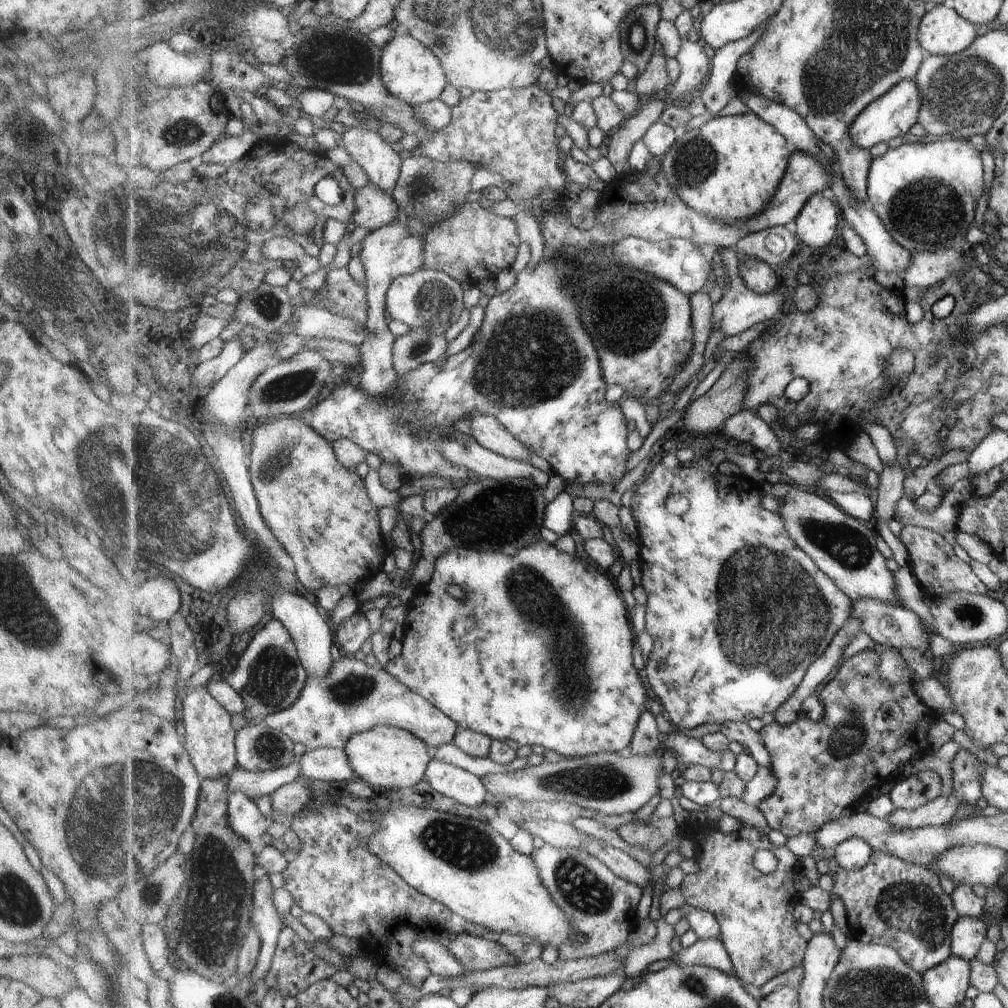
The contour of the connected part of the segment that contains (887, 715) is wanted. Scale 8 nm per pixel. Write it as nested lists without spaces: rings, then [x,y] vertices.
[[[878,644],[875,649],[859,652],[852,658],[849,658],[839,667],[833,680],[829,680],[825,684],[819,696],[824,712],[820,720],[815,722],[815,720],[811,720],[811,718],[802,716],[791,725],[781,725],[779,721],[774,721],[772,724],[764,726],[760,734],[767,751],[770,753],[772,763],[771,770],[776,775],[778,786],[776,787],[775,793],[768,800],[765,800],[758,809],[765,817],[771,829],[780,831],[783,835],[787,836],[788,839],[800,836],[801,834],[815,834],[823,828],[823,826],[829,824],[829,822],[834,822],[842,818],[845,808],[854,808],[855,804],[867,797],[867,794],[871,791],[876,790],[886,782],[890,782],[891,776],[895,774],[901,766],[909,763],[915,756],[923,756],[923,754],[929,752],[931,746],[927,741],[927,729],[941,717],[919,699],[918,692],[914,688],[914,674],[915,672],[912,670],[910,663],[904,658],[901,651]]]

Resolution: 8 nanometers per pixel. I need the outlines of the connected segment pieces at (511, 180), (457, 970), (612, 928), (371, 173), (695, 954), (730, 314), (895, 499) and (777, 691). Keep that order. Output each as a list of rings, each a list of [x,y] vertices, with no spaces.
[[[532,85],[526,88],[519,89],[511,89],[505,88],[500,89],[499,91],[475,91],[473,94],[466,98],[461,98],[461,102],[457,104],[457,106],[452,108],[452,122],[445,126],[444,128],[437,129],[434,134],[427,139],[424,143],[421,143],[417,148],[424,157],[431,158],[432,160],[441,162],[441,163],[449,163],[450,161],[459,161],[459,160],[467,160],[471,163],[476,163],[477,165],[482,165],[489,169],[491,173],[495,173],[501,175],[503,178],[505,185],[509,185],[507,189],[506,196],[512,202],[515,202],[518,205],[518,214],[512,218],[513,221],[518,224],[518,232],[519,232],[519,240],[521,243],[525,243],[530,251],[530,258],[525,265],[526,270],[534,270],[538,264],[543,260],[544,251],[548,250],[545,248],[544,237],[542,236],[542,229],[540,228],[539,219],[531,214],[531,205],[533,204],[533,200],[535,198],[539,198],[541,194],[545,194],[545,192],[554,192],[559,193],[564,190],[565,186],[565,176],[562,172],[562,168],[559,168],[559,138],[555,136],[555,130],[557,130],[557,110],[553,108],[552,97],[547,94],[545,89],[542,89],[539,85]]]
[[[419,939],[415,942],[414,950],[430,966],[432,974],[452,977],[464,974],[465,966],[447,948],[432,939]]]
[[[544,844],[530,856],[568,924],[588,938],[588,941],[581,941],[577,945],[572,940],[561,942],[557,947],[557,961],[570,962],[602,956],[615,951],[620,943],[629,939],[639,922],[637,906],[643,898],[643,887],[620,878],[602,861],[579,849],[555,848],[551,844]]]
[[[363,126],[345,129],[342,142],[368,179],[391,194],[399,181],[404,162],[393,144],[382,138],[377,131],[364,130]]]
[[[721,938],[698,939],[691,947],[682,948],[678,953],[674,953],[671,960],[674,961],[674,965],[681,967],[702,965],[737,976],[731,956]]]
[[[707,247],[707,252],[717,253],[720,256],[722,264],[725,266],[730,286],[727,292],[720,298],[717,304],[714,304],[714,314],[712,328],[715,331],[719,331],[725,337],[735,337],[735,335],[745,332],[748,328],[751,328],[753,324],[759,324],[760,322],[766,323],[773,321],[777,316],[782,314],[781,308],[783,306],[783,297],[785,295],[784,290],[776,290],[769,295],[761,295],[747,287],[744,279],[741,277],[740,262],[738,261],[737,253],[733,249]]]
[[[896,459],[893,466],[884,466],[879,475],[879,489],[874,496],[876,504],[874,523],[882,522],[888,526],[896,518],[898,503],[904,498],[903,482],[907,474]]]
[[[659,463],[634,492],[629,510],[637,526],[642,588],[648,596],[645,631],[655,638],[655,650],[645,661],[647,679],[675,730],[693,730],[705,723],[718,723],[720,726],[730,721],[749,723],[763,714],[775,713],[799,689],[815,660],[826,653],[840,629],[852,618],[854,601],[797,545],[780,512],[771,512],[763,506],[764,495],[760,484],[745,475],[708,474],[694,463],[674,469]]]

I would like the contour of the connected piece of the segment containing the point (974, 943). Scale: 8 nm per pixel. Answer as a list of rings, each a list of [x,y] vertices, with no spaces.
[[[960,917],[952,931],[953,955],[973,962],[986,942],[987,930],[982,918]]]

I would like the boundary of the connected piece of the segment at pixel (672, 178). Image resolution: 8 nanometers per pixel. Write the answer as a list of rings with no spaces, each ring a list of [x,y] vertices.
[[[754,113],[716,116],[697,129],[680,135],[678,142],[666,153],[662,168],[666,178],[686,204],[711,219],[749,220],[758,216],[778,190],[789,166],[792,150],[787,140],[770,123]]]

